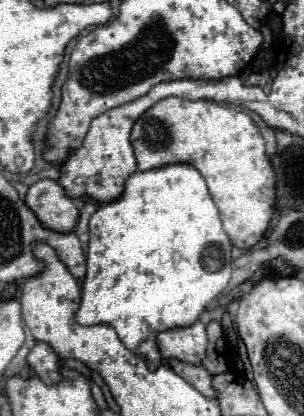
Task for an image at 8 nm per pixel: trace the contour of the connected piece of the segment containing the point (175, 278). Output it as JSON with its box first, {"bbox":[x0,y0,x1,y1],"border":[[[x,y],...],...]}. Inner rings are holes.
{"bbox":[75,163,231,371],"border":[[[187,163],[137,171],[127,179],[119,199],[103,203],[93,213],[89,233],[87,273],[75,321],[79,325],[113,327],[123,345],[131,353],[141,355],[149,369],[155,371],[161,365],[155,333],[193,325],[205,307],[227,289],[231,279],[231,241],[221,227],[219,211],[207,191],[207,183],[201,173]]]}

